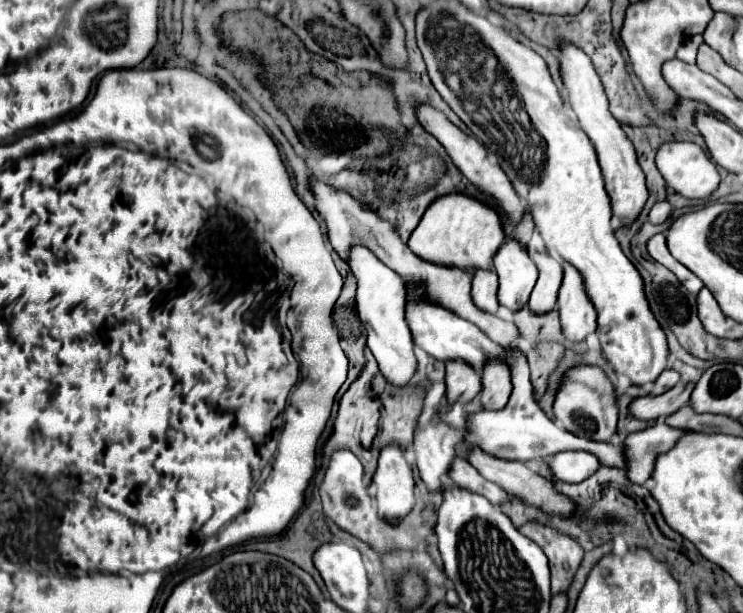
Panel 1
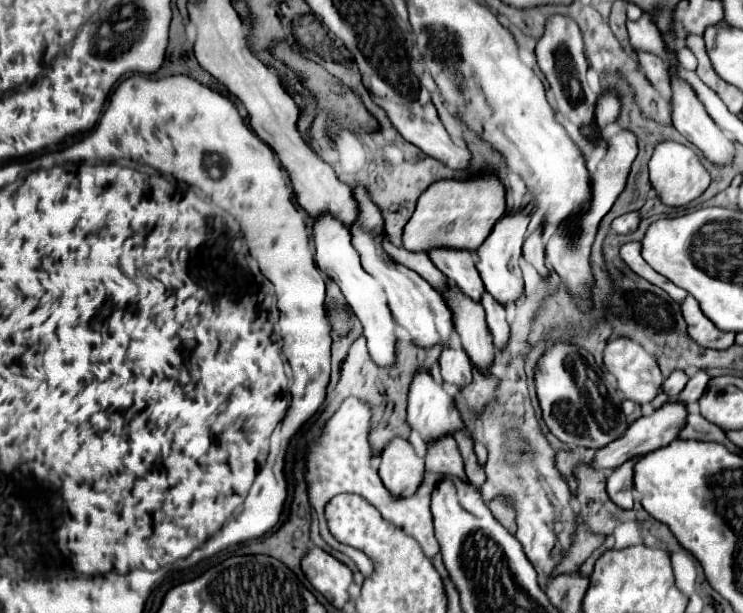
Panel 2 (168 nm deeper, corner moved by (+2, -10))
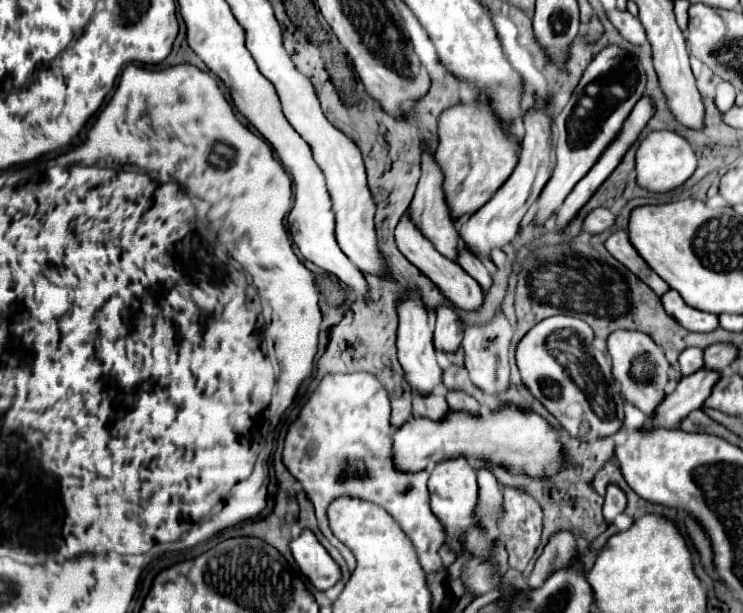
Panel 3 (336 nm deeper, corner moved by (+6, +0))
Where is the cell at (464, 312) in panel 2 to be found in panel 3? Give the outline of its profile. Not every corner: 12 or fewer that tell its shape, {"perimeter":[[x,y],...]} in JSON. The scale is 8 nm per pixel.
{"perimeter":[[407,213],[395,227],[401,251],[451,303],[473,311],[483,291],[459,263],[421,235]]}

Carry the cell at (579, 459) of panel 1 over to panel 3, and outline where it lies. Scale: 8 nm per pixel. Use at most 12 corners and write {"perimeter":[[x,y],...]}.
{"perimeter":[[703,367],[665,397],[655,423],[673,429],[701,409],[721,371]]}

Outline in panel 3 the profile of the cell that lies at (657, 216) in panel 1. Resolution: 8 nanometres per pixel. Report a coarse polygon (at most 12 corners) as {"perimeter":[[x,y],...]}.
{"perimeter":[[595,209],[585,217],[583,231],[603,233],[613,225],[609,209]]}

